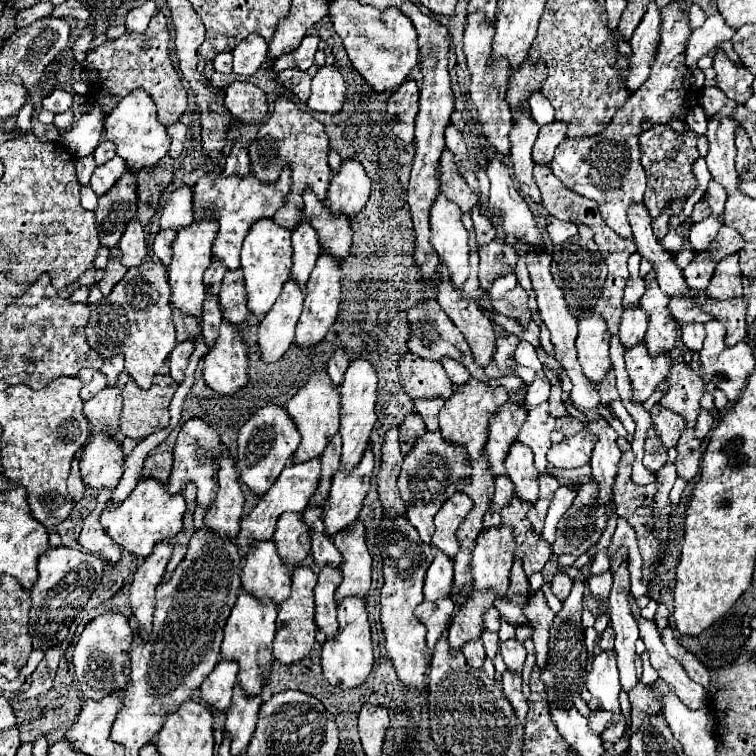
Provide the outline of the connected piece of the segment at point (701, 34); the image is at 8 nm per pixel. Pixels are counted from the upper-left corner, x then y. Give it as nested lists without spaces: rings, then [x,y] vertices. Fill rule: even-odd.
[[[720,13],[710,15],[706,23],[696,29],[690,37],[690,45],[686,49],[686,65],[696,67],[698,59],[704,55],[714,55],[720,51],[720,45],[724,41],[730,41],[734,37],[734,29],[728,27]]]

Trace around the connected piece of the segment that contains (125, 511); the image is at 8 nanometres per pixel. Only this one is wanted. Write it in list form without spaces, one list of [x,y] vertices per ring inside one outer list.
[[[146,477],[138,481],[130,497],[124,499],[120,505],[116,505],[114,501],[106,503],[106,509],[102,511],[102,527],[126,551],[140,557],[148,557],[158,541],[162,539],[168,539],[170,543],[174,541],[174,535],[182,529],[184,511],[186,499],[182,491],[178,495],[170,495],[166,483]]]

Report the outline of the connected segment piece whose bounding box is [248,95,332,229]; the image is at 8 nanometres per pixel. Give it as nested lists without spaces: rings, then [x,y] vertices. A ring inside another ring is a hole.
[[[280,95],[274,101],[274,111],[272,111],[270,119],[264,125],[260,125],[258,141],[250,143],[248,153],[250,153],[250,169],[262,181],[278,179],[276,165],[290,163],[290,167],[292,167],[292,183],[290,183],[292,191],[290,191],[286,203],[274,215],[274,221],[280,223],[282,227],[292,229],[294,223],[298,223],[298,219],[304,217],[302,215],[302,207],[304,207],[302,193],[306,187],[312,187],[312,191],[318,195],[320,201],[326,199],[326,189],[328,189],[328,181],[332,175],[328,161],[326,161],[328,151],[330,151],[330,143],[328,143],[324,125],[320,121],[316,121],[310,113],[298,109],[290,97]]]

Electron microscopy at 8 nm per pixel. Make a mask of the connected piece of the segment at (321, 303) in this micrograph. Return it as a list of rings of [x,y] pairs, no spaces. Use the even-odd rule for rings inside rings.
[[[322,251],[314,271],[310,273],[310,279],[306,283],[306,299],[304,299],[304,311],[300,315],[298,327],[296,327],[296,343],[306,347],[322,341],[326,337],[326,331],[336,321],[338,305],[340,305],[340,279],[342,279],[342,267],[334,255],[328,251]]]

